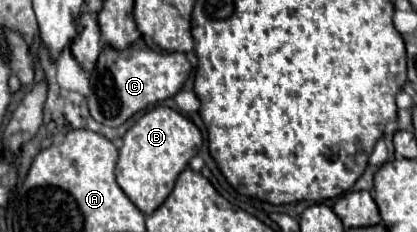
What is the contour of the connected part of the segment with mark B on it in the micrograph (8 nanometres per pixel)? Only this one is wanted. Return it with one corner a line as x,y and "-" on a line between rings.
155,107
147,111
123,137
123,147
119,149
117,161
117,183
125,195
139,207
141,213
151,215
173,191
179,173
189,165
189,159
197,155
197,147
203,145
203,135
199,127
177,113
171,107

